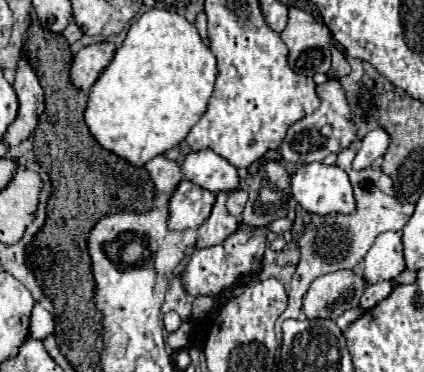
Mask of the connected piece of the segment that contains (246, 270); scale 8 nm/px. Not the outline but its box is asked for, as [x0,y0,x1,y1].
[182,222,268,296]

